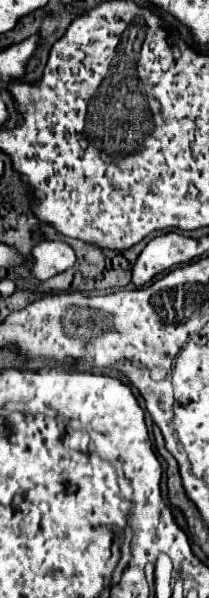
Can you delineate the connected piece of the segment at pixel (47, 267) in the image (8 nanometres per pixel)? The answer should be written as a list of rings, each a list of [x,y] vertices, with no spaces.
[[[43,241],[43,243],[35,245],[31,259],[35,259],[35,261],[31,261],[33,277],[37,277],[41,281],[71,269],[77,261],[75,251],[63,241]]]

